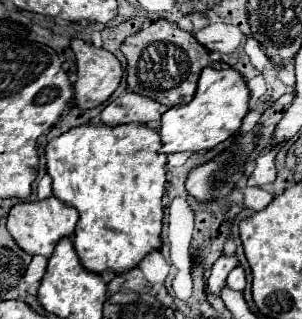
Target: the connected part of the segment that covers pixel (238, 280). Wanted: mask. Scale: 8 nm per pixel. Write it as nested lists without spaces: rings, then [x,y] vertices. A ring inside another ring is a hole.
[[[236,267],[230,275],[228,275],[228,279],[226,279],[226,283],[228,283],[228,287],[230,289],[234,289],[234,291],[244,291],[244,287],[246,287],[246,275],[244,275],[244,269],[242,267]]]

